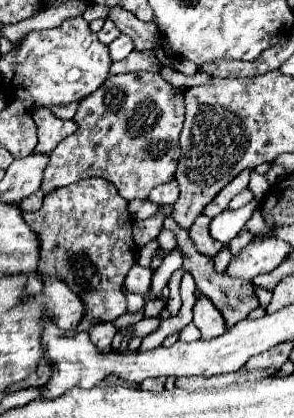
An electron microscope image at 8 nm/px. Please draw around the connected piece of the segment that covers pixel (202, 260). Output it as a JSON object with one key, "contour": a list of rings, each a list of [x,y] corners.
{"contour":[[[165,218],[165,228],[169,228],[169,230],[175,232],[177,242],[179,242],[179,248],[183,248],[183,254],[185,254],[183,268],[195,278],[197,290],[201,290],[205,296],[209,296],[209,298],[213,300],[213,304],[219,308],[219,312],[221,312],[223,318],[225,318],[227,328],[233,328],[239,320],[247,318],[247,314],[259,306],[259,300],[257,300],[255,288],[253,288],[247,280],[231,278],[227,272],[215,272],[215,268],[213,268],[213,260],[207,260],[203,254],[197,252],[197,248],[193,246],[193,240],[189,238],[189,232],[187,232],[187,230],[183,230],[183,228],[175,228],[175,222],[171,222],[171,218]]]}

